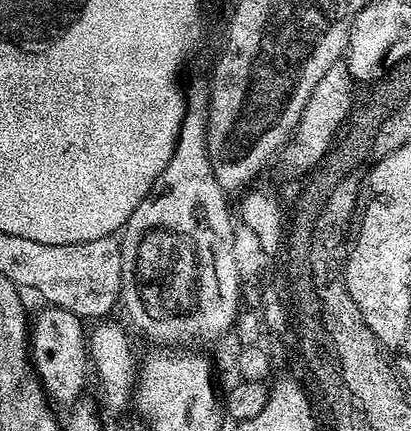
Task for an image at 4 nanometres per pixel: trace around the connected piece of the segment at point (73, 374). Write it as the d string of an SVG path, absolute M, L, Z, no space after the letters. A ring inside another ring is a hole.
M44 305L41 308L37 315L35 313L30 323L32 365L36 368L36 374L44 384L44 391L47 392L48 398L53 404L75 405L85 394L84 386L88 383L88 375L90 379L90 343L86 338L86 327L84 331L85 320L75 315L74 312L58 306Z

